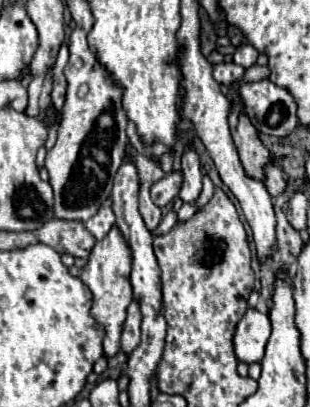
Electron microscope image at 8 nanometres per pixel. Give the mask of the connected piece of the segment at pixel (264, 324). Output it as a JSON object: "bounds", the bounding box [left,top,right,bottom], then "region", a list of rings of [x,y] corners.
{"bounds":[236,309,270,363],"region":[[[248,309],[236,325],[236,357],[242,363],[260,363],[270,339],[270,319],[266,313]]]}

